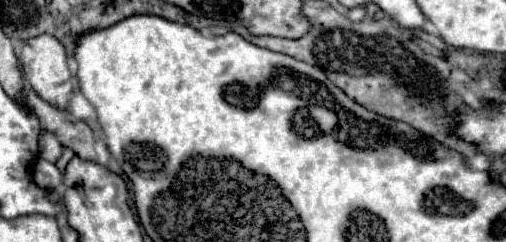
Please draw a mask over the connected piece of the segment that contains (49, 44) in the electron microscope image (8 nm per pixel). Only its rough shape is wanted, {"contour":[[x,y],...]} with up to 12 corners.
{"contour":[[48,36],[22,42],[22,70],[48,104],[72,96],[64,46]]}

